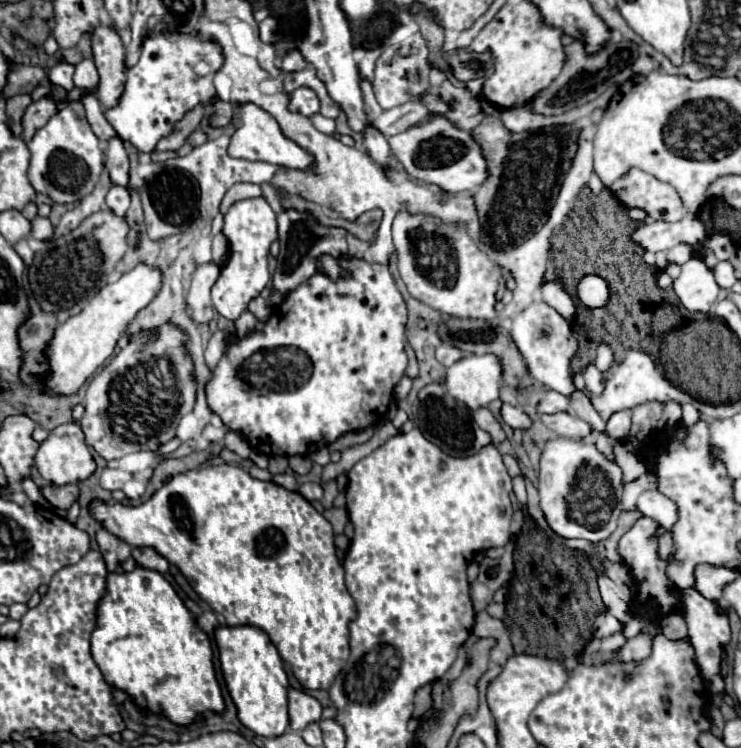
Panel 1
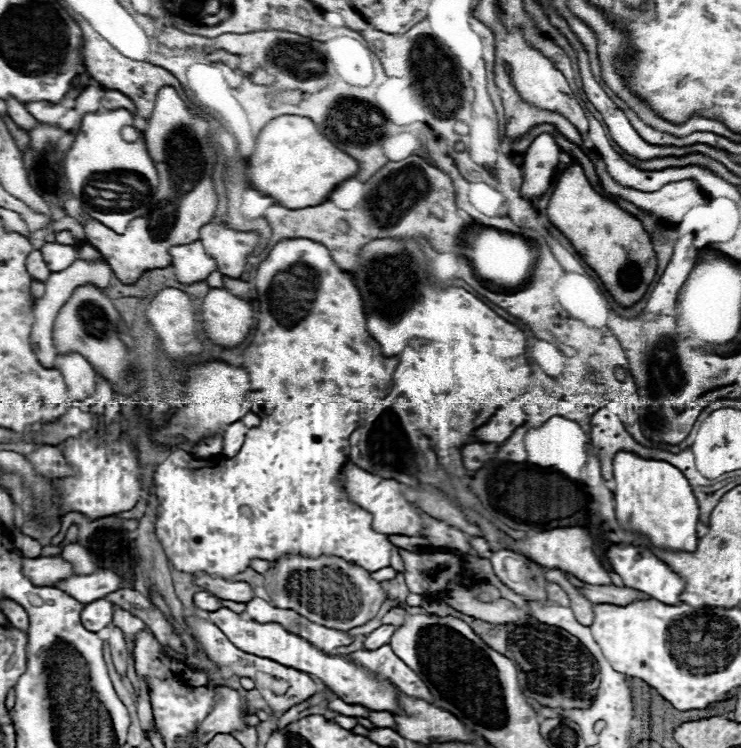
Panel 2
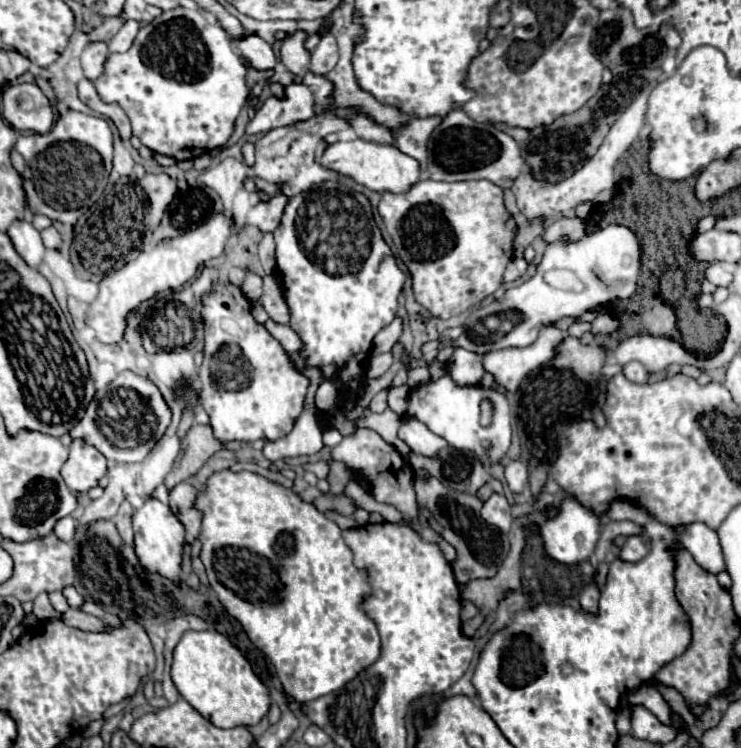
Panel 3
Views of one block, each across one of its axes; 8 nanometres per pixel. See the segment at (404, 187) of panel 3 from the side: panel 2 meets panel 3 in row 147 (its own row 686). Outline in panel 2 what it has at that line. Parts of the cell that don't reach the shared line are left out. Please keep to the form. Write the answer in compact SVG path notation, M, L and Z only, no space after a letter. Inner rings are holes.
M220 608L216 612L210 612L210 620L230 638L232 644L236 644L240 650L256 656L266 656L274 662L286 664L290 668L298 668L302 672L318 676L334 694L342 696L348 704L360 704L370 710L386 710L386 712L398 712L398 698L396 698L396 686L386 680L376 680L374 674L366 672L362 666L350 664L344 658L332 658L324 654L322 650L314 648L306 640L298 638L296 634L286 632L276 622L256 622L256 620L244 620L240 614L232 612L230 608Z

